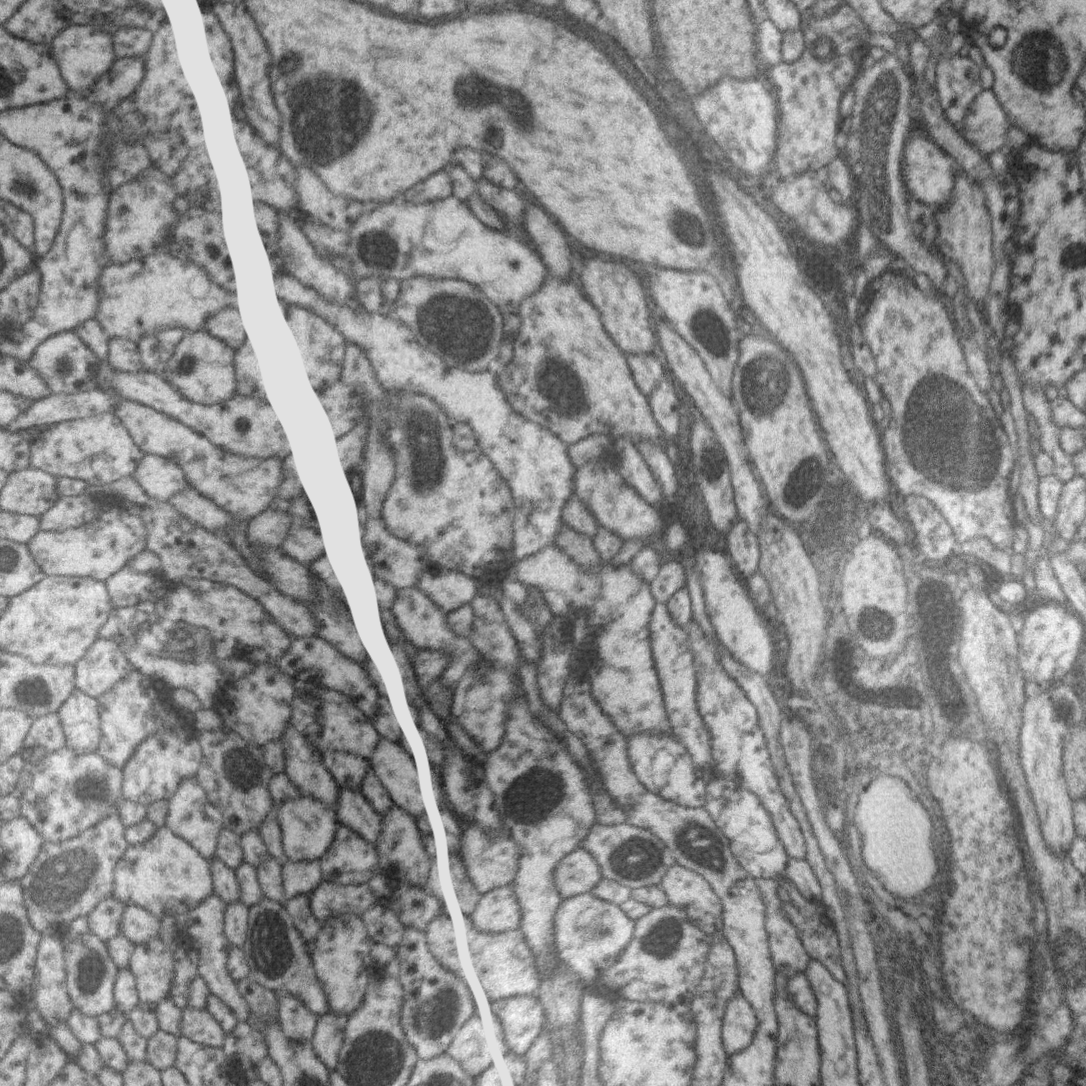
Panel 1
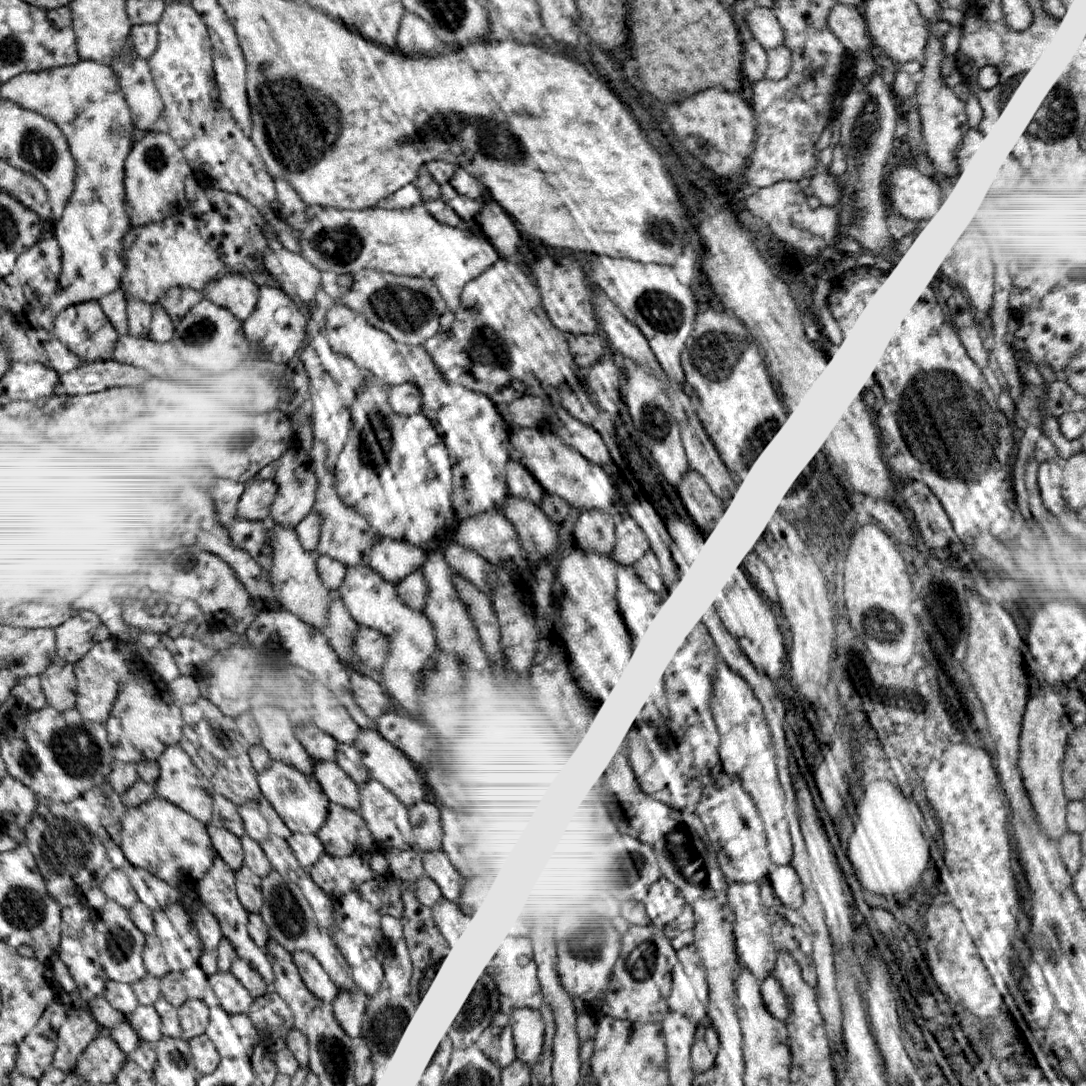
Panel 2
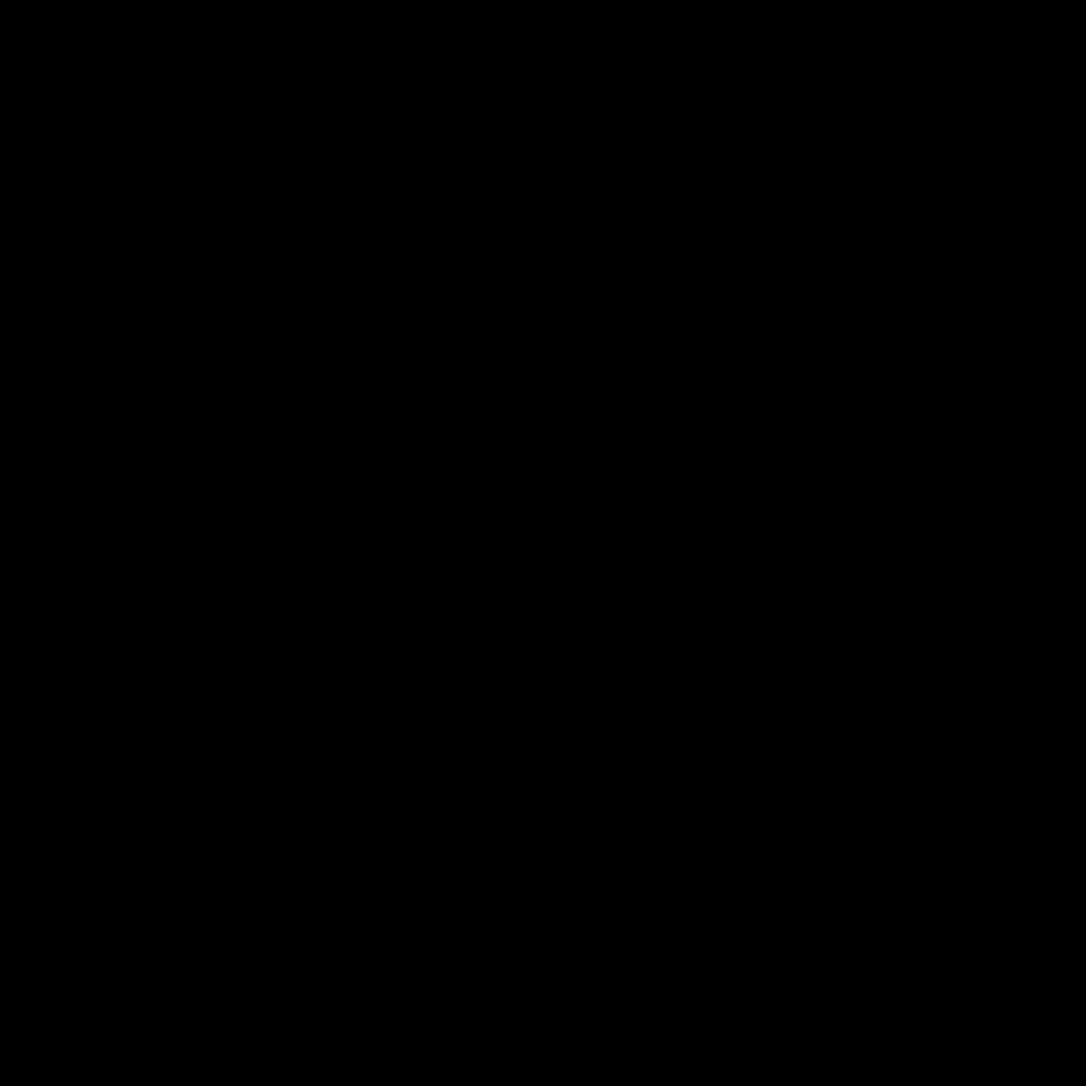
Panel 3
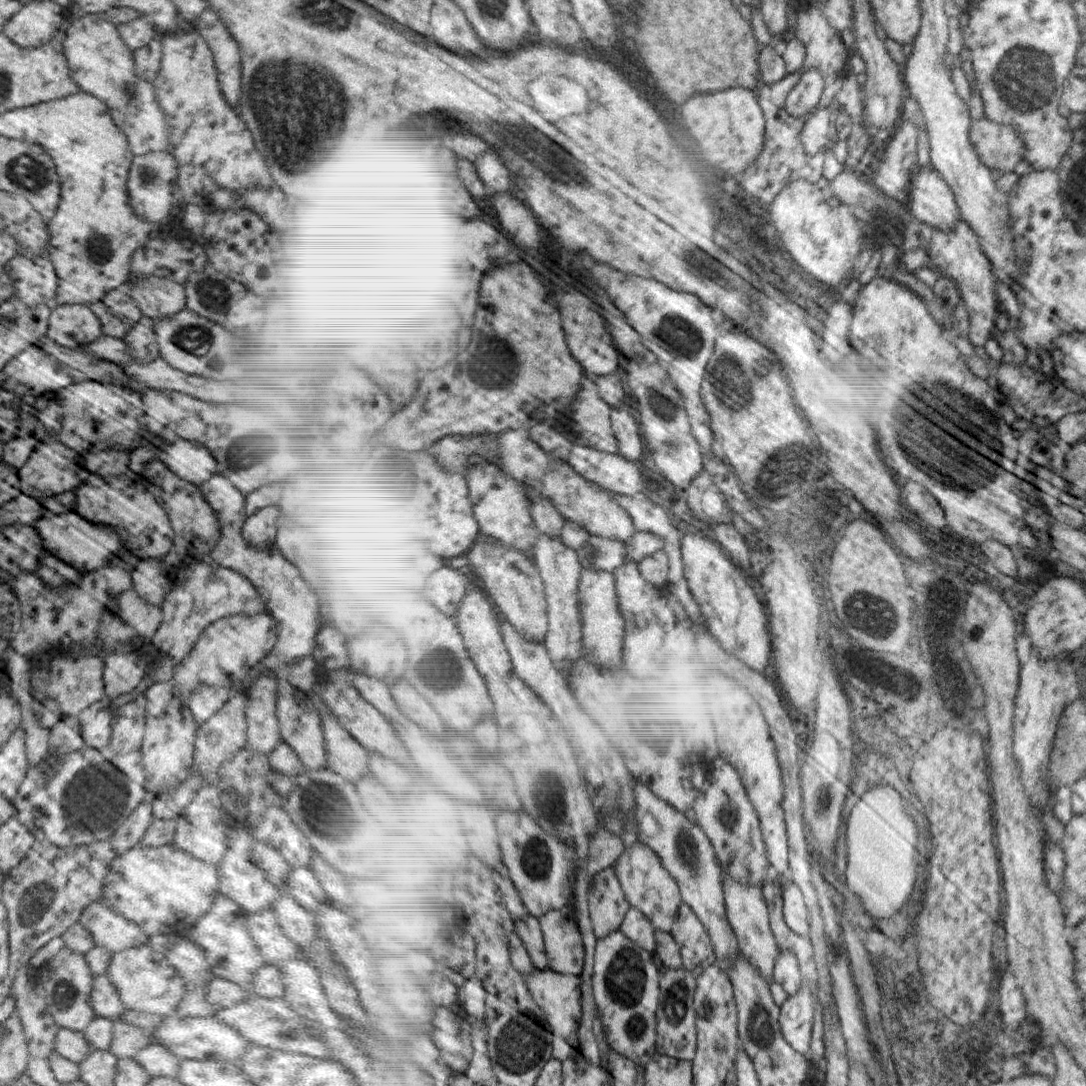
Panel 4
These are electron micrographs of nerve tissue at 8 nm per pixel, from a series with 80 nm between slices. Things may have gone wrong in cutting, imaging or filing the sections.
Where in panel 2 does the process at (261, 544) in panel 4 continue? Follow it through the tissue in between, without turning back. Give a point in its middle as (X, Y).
(256, 502)

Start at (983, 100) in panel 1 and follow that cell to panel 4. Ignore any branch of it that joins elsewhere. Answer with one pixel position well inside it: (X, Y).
(999, 146)

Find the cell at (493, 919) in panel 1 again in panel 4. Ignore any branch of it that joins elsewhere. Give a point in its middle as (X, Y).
(561, 934)

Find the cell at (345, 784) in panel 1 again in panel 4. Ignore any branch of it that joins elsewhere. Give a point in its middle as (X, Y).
(348, 757)

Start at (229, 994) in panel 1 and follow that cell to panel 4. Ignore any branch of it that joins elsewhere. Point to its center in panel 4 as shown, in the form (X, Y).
(223, 935)

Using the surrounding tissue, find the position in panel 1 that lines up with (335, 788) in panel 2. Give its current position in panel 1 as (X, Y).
(352, 810)

